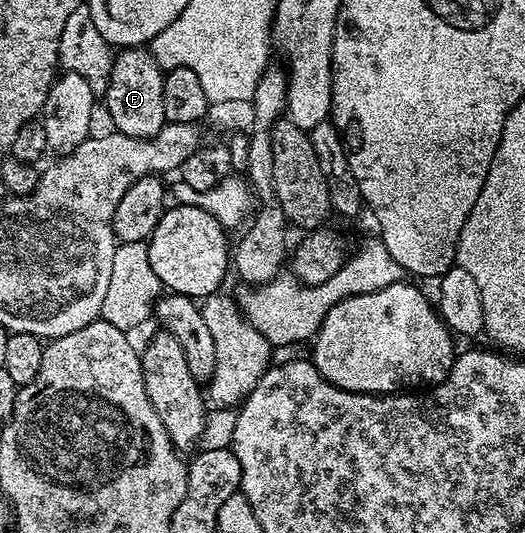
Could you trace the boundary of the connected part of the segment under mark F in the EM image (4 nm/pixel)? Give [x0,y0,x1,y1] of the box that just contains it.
[102,47,166,138]

